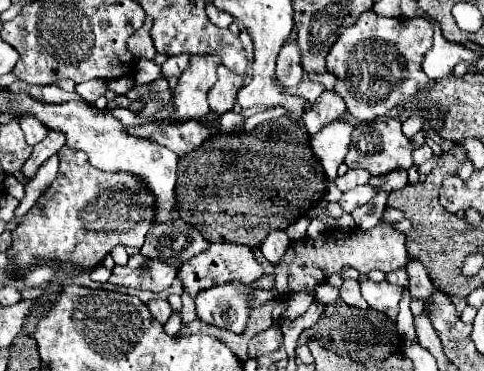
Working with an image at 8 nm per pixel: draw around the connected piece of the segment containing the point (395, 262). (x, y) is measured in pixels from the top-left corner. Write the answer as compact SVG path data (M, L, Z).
M380 221L376 227L364 231L364 229L350 229L350 231L338 231L328 229L320 233L316 239L304 237L292 241L292 245L286 249L282 259L278 263L270 263L264 259L260 247L254 249L256 261L264 265L264 275L274 275L274 287L270 289L270 295L284 295L290 297L292 293L298 293L302 289L314 291L316 285L320 285L324 279L328 279L332 273L342 271L342 267L354 267L360 271L360 275L368 275L372 269L380 269L384 273L402 269L408 263L406 253L406 233L396 229L396 223Z

